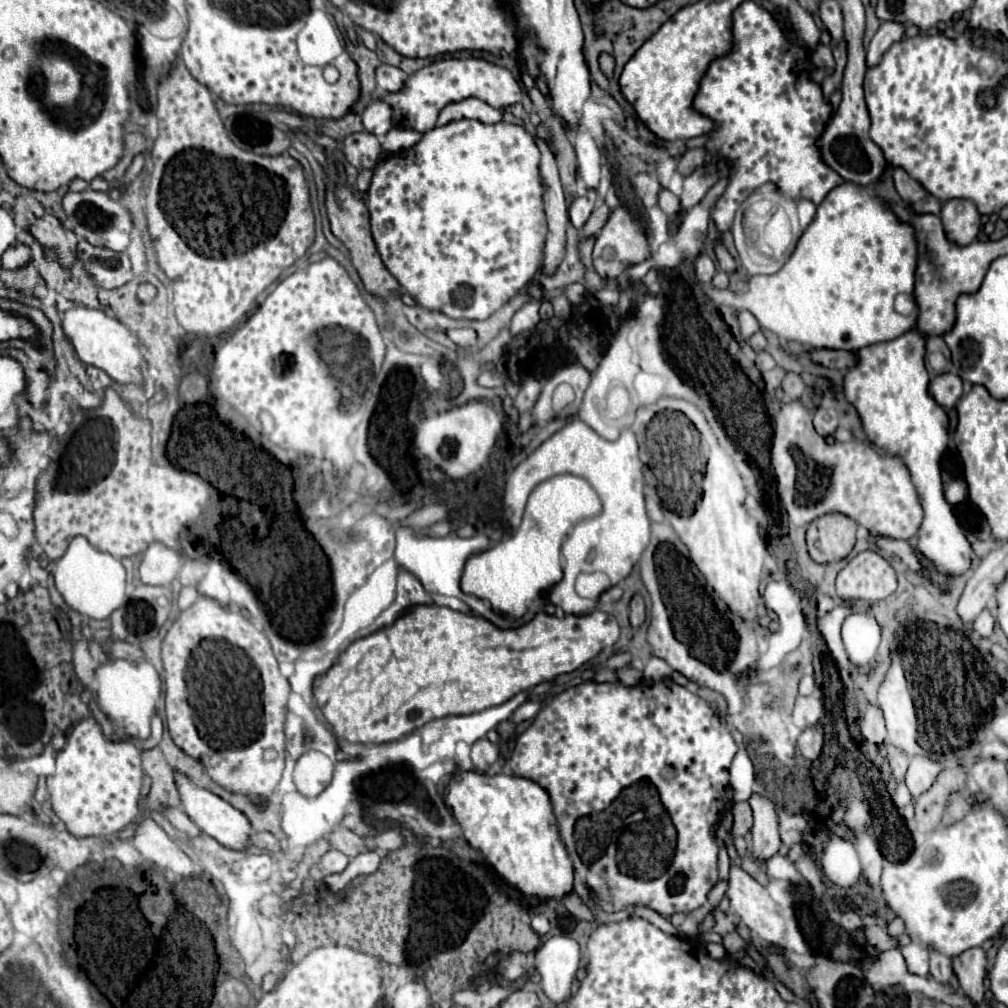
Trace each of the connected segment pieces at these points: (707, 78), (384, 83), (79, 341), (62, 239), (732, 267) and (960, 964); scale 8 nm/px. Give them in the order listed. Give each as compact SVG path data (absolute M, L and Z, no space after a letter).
M744 1L736 7L732 13L732 49L728 55L714 59L708 65L708 71L700 81L700 89L692 103L698 113L714 121L714 129L704 145L706 151L716 153L720 159L732 163L728 171L728 185L712 207L712 219L718 233L730 231L734 213L740 203L764 183L774 183L782 197L808 199L814 205L820 205L834 187L844 183L844 179L824 163L822 151L818 147L818 139L830 121L834 107L822 95L822 85L812 81L810 75L804 75L812 73L812 69L810 49L798 43L790 29L780 25L780 21L768 9L756 1Z
M378 65L376 67L376 85L382 91L400 91L404 85L406 73L392 65Z
M74 305L64 313L62 329L70 343L76 349L76 355L82 363L94 365L106 371L118 383L142 383L142 365L144 353L138 347L136 337L116 319L108 317L100 309L90 309L84 305Z
M44 213L42 217L36 217L32 225L26 227L26 231L46 249L50 249L62 267L70 269L76 261L76 245L78 239L74 231L68 231L54 215Z
M716 245L716 257L718 257L718 261L720 261L720 269L724 271L724 273L736 273L736 269L738 269L738 265L736 265L736 261L732 259L732 255L726 251L726 247L724 245Z
M980 947L968 949L952 959L954 973L960 981L964 995L978 1007L984 999L984 975L986 975L986 953Z

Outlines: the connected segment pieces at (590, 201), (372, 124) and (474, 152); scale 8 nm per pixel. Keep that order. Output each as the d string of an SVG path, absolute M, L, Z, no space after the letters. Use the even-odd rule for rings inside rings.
M586 191L586 195L574 197L574 201L570 203L568 213L570 213L570 221L574 223L576 229L580 229L588 221L588 217L590 217L590 213L594 209L594 201L596 201L594 191Z
M374 99L366 107L366 111L362 115L362 123L368 133L372 133L376 137L384 137L392 129L392 109L384 101Z
M472 119L452 121L444 127L434 127L424 133L422 141L416 143L412 149L392 153L384 163L374 169L374 177L370 183L370 223L376 247L384 259L384 265L390 273L398 279L398 283L416 299L416 303L430 311L442 311L452 319L488 319L494 311L498 311L506 301L510 301L518 291L526 289L532 277L536 275L538 267L542 265L544 255L544 239L546 239L546 215L542 205L542 183L538 173L540 151L534 143L534 137L524 131L520 125L512 125L506 121L486 125ZM464 289L470 289L472 295L462 295Z

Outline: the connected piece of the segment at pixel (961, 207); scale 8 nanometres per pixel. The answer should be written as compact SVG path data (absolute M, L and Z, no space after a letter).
M952 199L942 205L942 223L948 239L960 247L976 241L980 231L980 213L966 199Z

